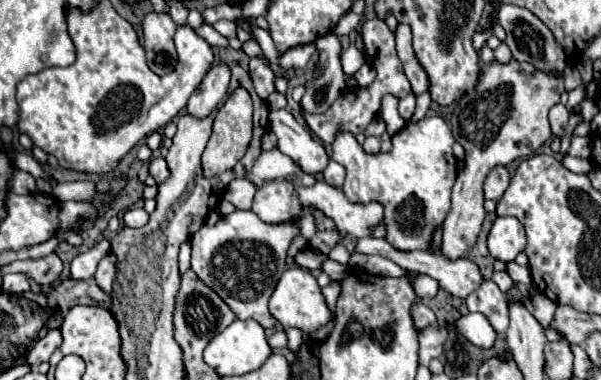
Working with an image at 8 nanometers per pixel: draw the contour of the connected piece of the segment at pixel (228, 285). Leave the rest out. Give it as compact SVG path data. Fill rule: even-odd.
M235 210L229 216L221 216L215 226L201 226L191 236L191 268L229 304L239 320L253 318L261 326L273 328L275 320L267 310L267 300L285 270L287 248L297 236L299 226L295 220L267 224L251 210Z

